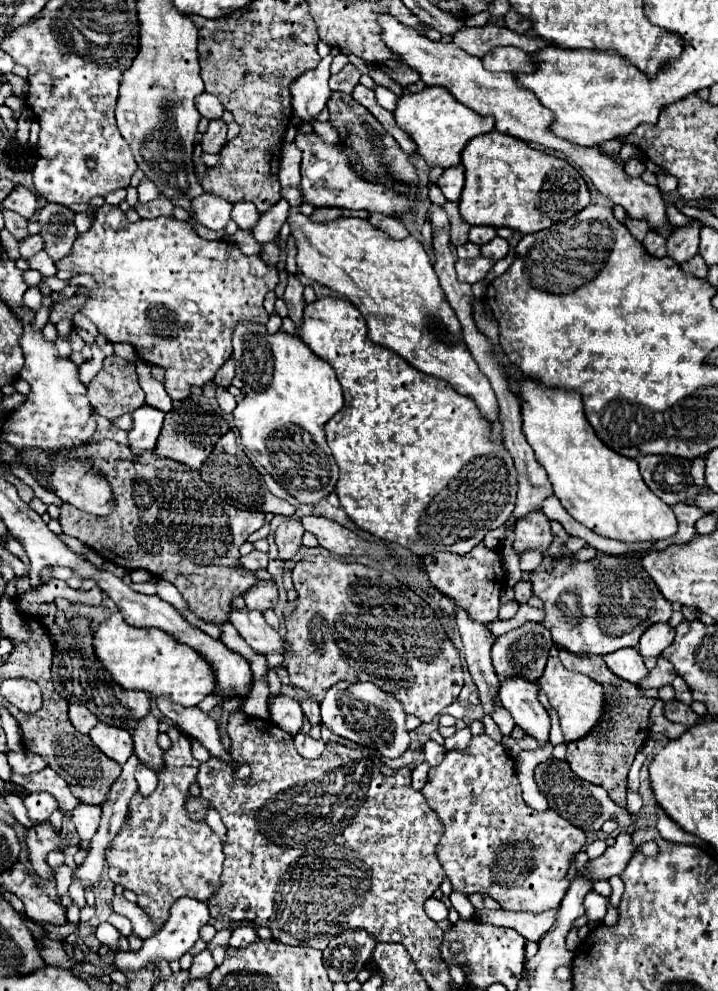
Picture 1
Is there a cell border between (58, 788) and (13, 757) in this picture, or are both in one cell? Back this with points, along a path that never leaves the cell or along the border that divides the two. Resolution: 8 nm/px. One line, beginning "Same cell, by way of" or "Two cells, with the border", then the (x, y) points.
Two cells, with the border (13, 771), (26, 775), (38, 773), (38, 771), (44, 770), (44, 768), (48, 767)

